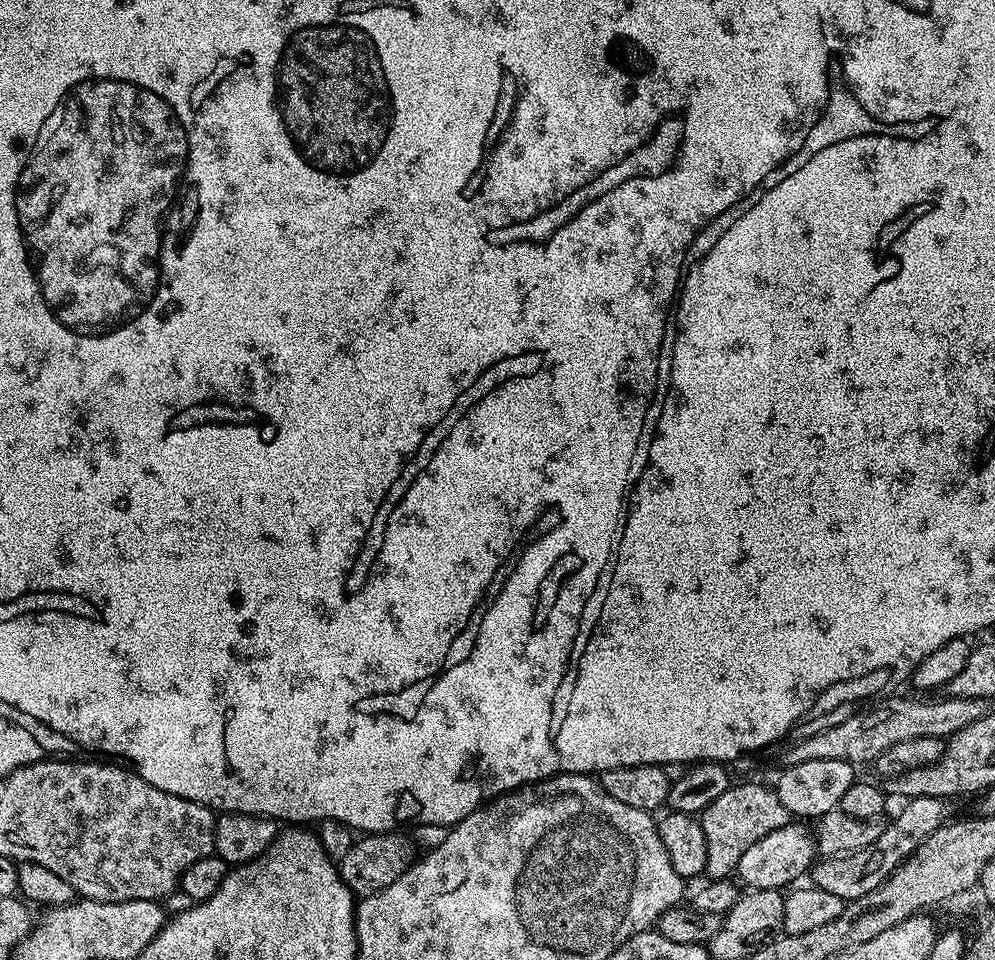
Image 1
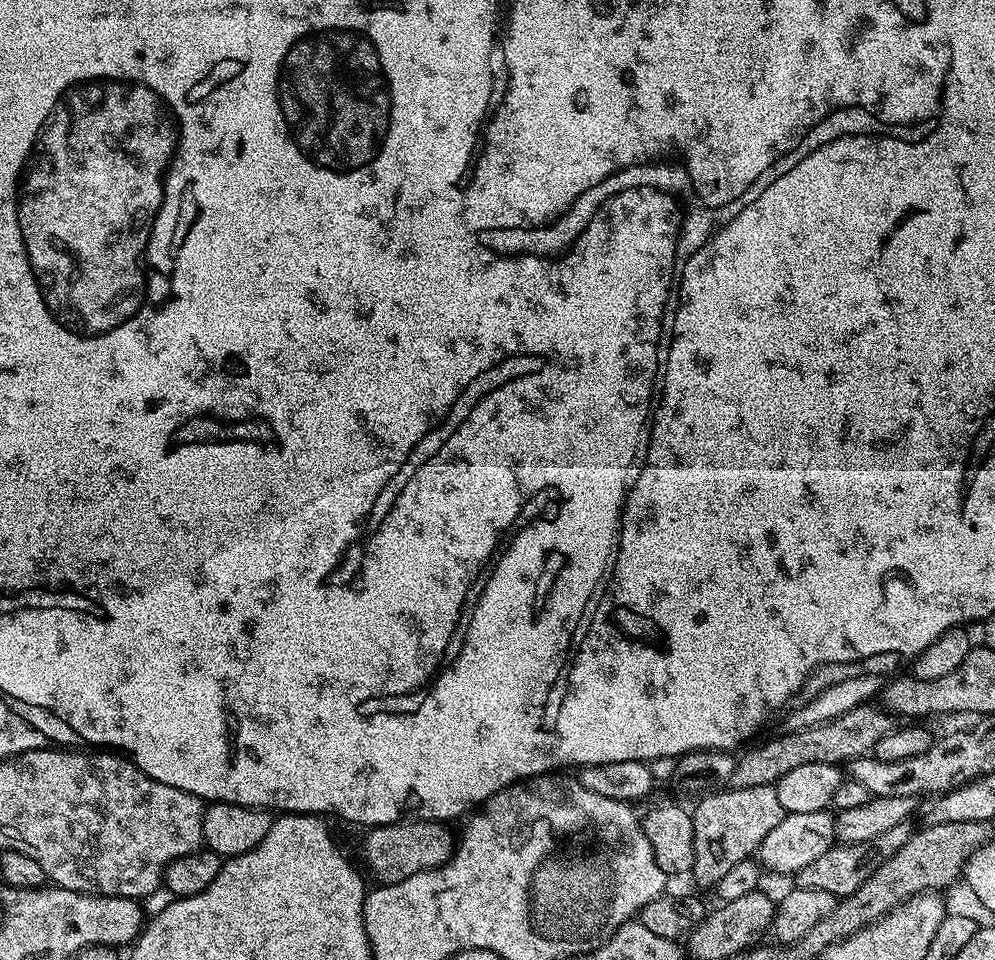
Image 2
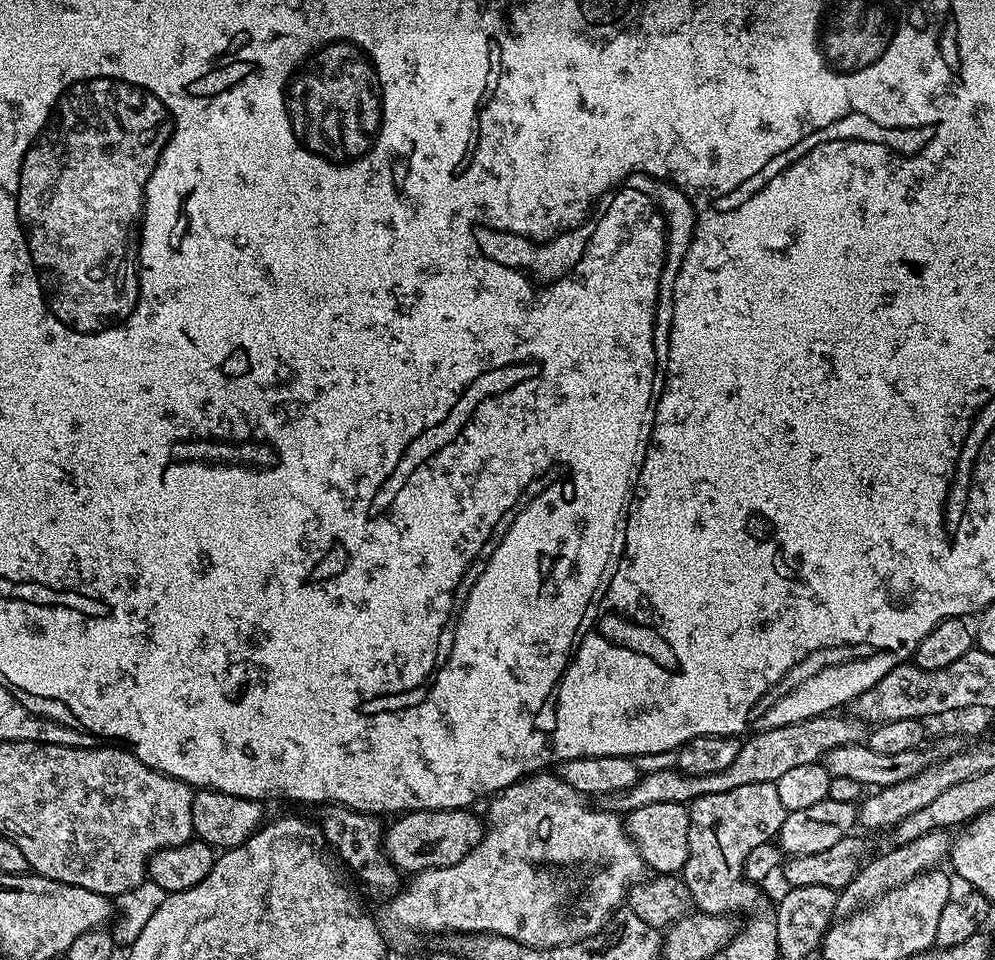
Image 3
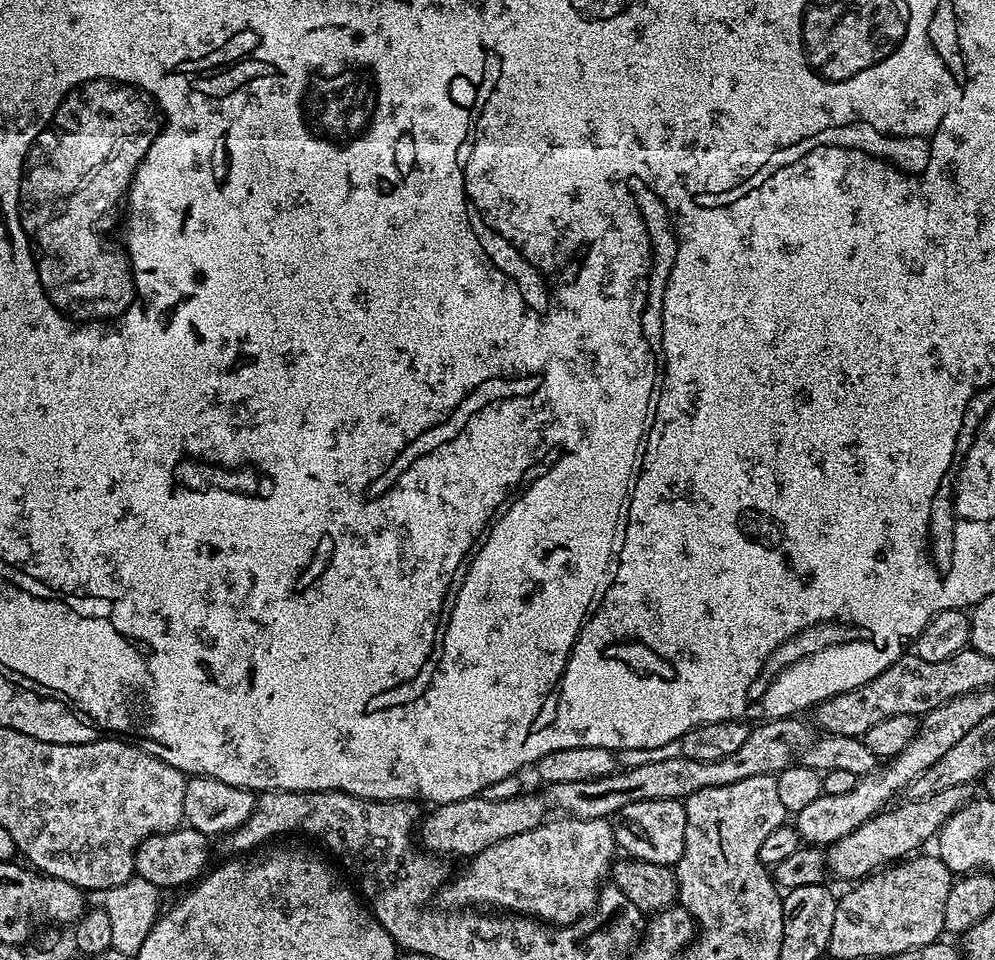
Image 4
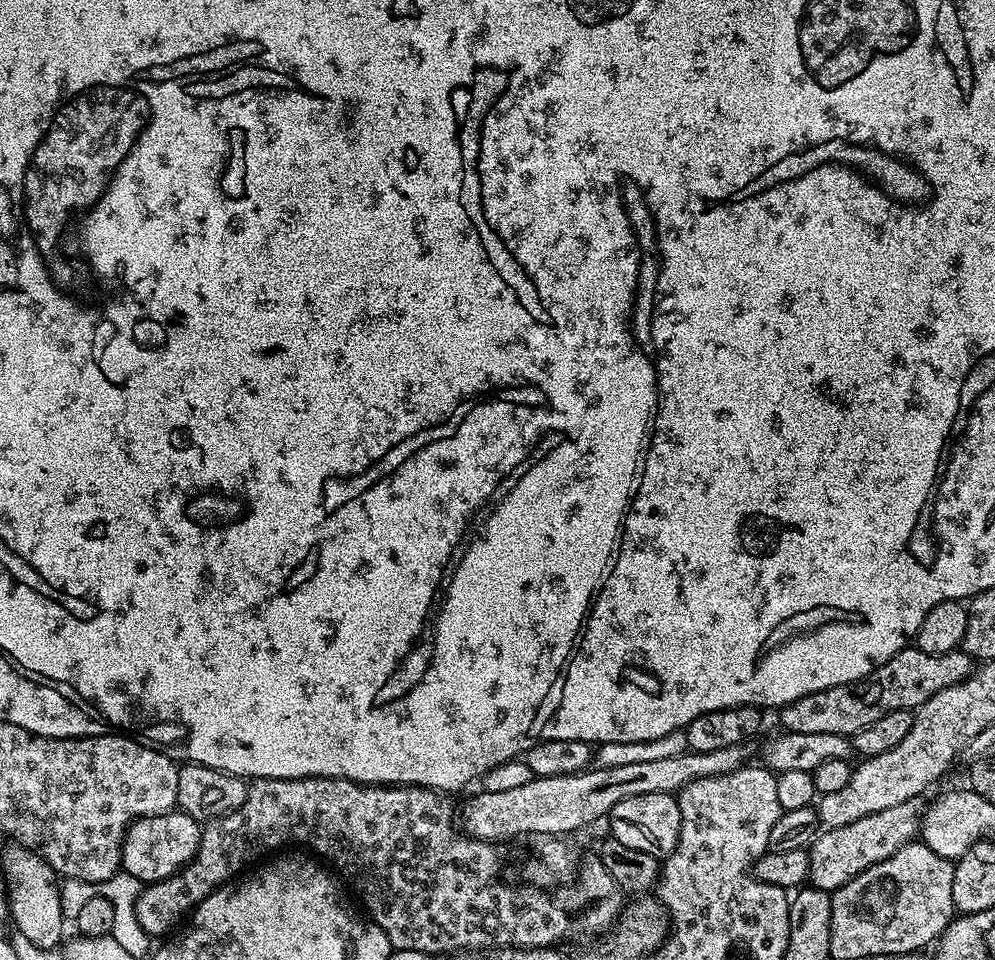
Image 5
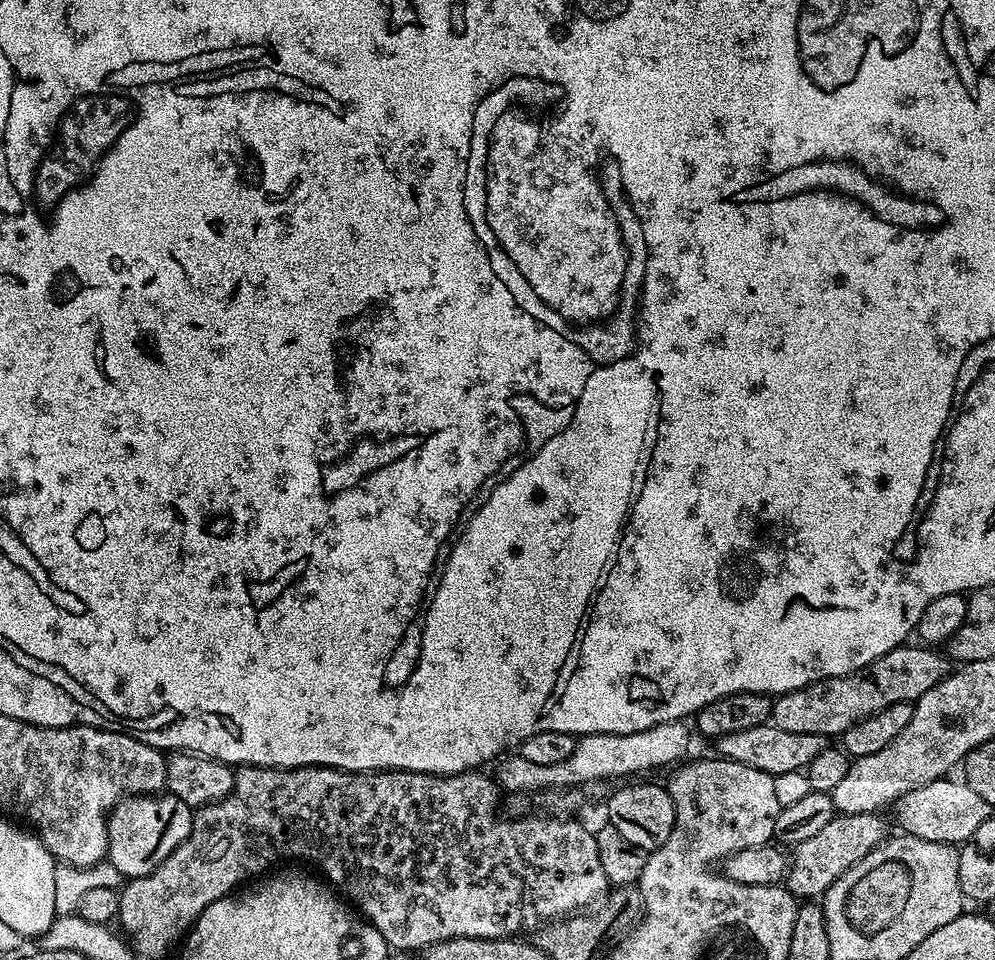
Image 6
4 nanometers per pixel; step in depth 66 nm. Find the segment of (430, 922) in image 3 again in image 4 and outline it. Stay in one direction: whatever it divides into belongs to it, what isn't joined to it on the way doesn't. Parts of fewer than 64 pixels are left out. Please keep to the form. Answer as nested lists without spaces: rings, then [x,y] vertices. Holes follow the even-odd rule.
[[[565,814],[557,815],[556,818],[557,820],[548,818],[533,829],[514,834],[513,837],[506,838],[471,857],[467,861],[468,869],[457,880],[449,879],[441,887],[438,893],[438,900],[441,900],[439,903],[456,910],[489,904],[492,907],[489,909],[503,910],[508,914],[523,914],[549,926],[571,926],[581,918],[587,917],[584,915],[595,904],[597,907],[601,899],[602,885],[618,852],[612,826],[607,819],[583,820]]]

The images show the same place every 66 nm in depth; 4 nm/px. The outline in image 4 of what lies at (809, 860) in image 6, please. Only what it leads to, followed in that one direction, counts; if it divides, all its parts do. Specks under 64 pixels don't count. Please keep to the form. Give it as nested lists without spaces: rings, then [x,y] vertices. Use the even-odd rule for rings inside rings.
[[[975,783],[962,786],[950,786],[947,790],[938,790],[938,794],[930,794],[918,800],[907,799],[904,804],[897,803],[887,810],[881,810],[862,822],[844,838],[838,838],[826,848],[826,868],[840,880],[859,882],[873,872],[881,871],[913,854],[919,853],[920,848],[928,839],[939,833],[941,826],[948,821],[962,806],[977,799],[978,788]]]

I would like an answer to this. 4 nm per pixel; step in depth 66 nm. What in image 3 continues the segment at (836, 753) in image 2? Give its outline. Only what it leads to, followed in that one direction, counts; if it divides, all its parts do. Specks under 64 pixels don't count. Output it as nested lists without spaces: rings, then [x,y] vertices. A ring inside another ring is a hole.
[[[825,714],[802,722],[771,728],[765,732],[753,732],[741,743],[734,762],[718,774],[691,776],[679,768],[654,770],[641,775],[636,783],[618,792],[606,792],[599,797],[599,807],[607,812],[627,814],[638,806],[650,806],[654,802],[678,802],[691,805],[692,801],[706,794],[723,794],[725,790],[738,790],[738,786],[754,786],[754,782],[775,784],[782,774],[787,774],[798,766],[810,766],[823,761],[827,752],[838,746],[863,744],[866,740],[866,725],[857,716],[851,714]]]

